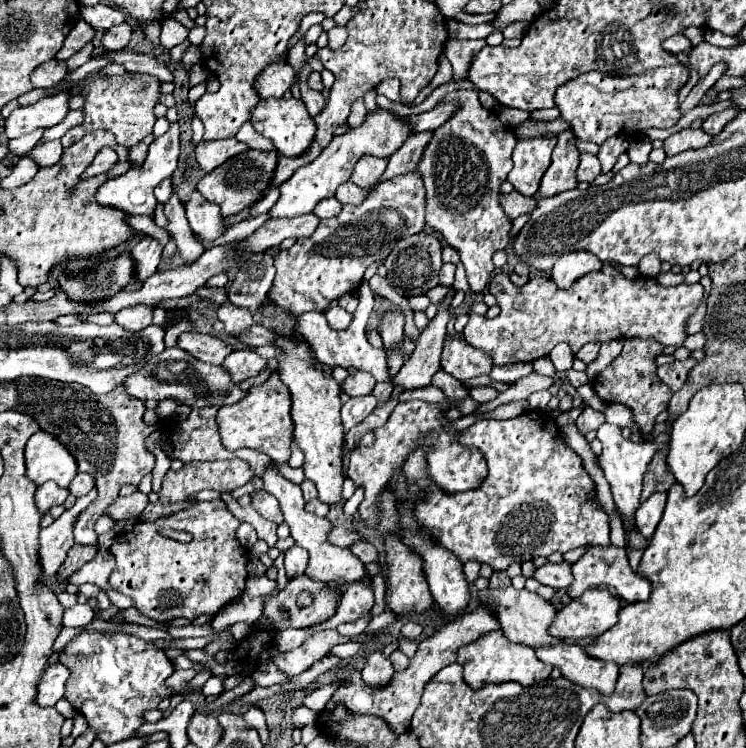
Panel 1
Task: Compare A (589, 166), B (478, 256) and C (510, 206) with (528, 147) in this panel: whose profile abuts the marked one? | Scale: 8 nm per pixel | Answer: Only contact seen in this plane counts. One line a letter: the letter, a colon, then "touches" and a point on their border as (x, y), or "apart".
A: apart
B: touches (511, 159)
C: touches (523, 193)

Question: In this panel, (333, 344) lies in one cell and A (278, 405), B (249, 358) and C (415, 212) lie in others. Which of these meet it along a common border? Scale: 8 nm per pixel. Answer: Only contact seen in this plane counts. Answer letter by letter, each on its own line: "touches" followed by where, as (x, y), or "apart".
A: apart
B: apart
C: touches (309, 311)

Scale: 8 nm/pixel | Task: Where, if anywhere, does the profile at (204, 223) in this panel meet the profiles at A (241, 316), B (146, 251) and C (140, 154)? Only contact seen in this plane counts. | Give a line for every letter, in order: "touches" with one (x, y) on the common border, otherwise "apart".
A: apart
B: apart
C: apart

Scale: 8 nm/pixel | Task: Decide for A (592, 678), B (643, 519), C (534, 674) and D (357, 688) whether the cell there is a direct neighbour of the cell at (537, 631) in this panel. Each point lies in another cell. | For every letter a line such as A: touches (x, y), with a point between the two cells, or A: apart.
A: touches (549, 646)
B: apart
C: touches (515, 642)
D: touches (495, 612)

